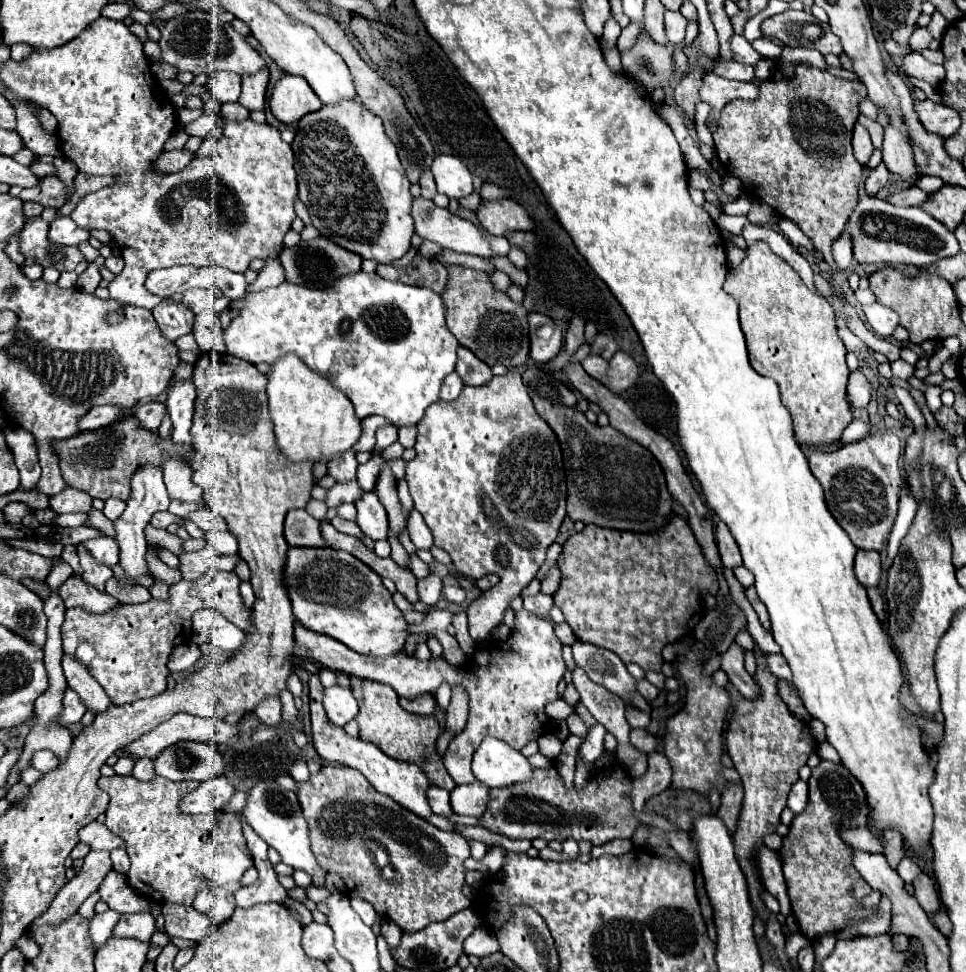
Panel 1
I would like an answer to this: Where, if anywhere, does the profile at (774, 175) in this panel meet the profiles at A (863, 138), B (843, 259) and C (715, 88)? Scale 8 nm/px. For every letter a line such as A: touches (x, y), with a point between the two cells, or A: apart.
A: touches (852, 148)
B: touches (831, 252)
C: touches (734, 100)

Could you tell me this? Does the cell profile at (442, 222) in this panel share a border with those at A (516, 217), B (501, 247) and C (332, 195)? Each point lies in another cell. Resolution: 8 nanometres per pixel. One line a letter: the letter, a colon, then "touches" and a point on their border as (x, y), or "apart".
A: touches (487, 230)
B: touches (492, 247)
C: touches (412, 216)

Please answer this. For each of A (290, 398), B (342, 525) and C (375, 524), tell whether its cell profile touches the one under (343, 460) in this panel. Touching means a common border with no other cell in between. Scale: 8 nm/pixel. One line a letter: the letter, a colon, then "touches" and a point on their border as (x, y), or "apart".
A: touches (338, 453)
B: apart
C: apart

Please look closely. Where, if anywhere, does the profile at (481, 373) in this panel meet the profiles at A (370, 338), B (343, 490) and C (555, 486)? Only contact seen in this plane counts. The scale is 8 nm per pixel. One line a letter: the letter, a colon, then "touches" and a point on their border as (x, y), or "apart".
A: touches (456, 358)
B: apart
C: touches (480, 385)

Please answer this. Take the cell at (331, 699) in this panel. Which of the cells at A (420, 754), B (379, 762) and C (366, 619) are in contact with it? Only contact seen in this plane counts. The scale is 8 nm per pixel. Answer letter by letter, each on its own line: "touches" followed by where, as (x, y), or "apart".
A: touches (356, 701)
B: touches (325, 711)
C: apart

